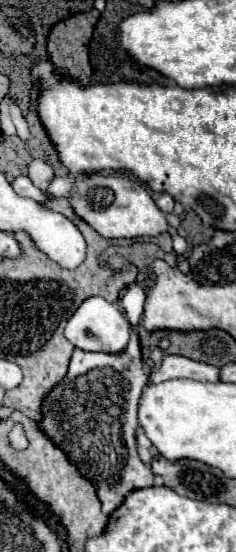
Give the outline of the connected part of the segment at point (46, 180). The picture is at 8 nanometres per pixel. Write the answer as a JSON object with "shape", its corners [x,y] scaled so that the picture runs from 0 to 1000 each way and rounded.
{"shape":[[[136,290],[127,301],[119,301],[119,322],[136,326],[136,333],[153,341],[195,348],[212,330],[220,330],[220,322],[229,322],[229,308],[220,308],[212,297],[195,297],[178,290]]]}

